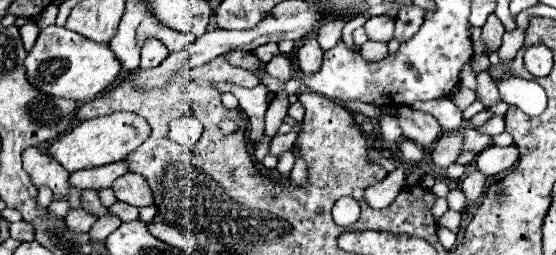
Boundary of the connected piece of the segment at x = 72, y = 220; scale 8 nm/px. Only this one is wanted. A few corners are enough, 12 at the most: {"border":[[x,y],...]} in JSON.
{"border":[[69,210],[65,226],[71,232],[89,232],[95,216]]}

